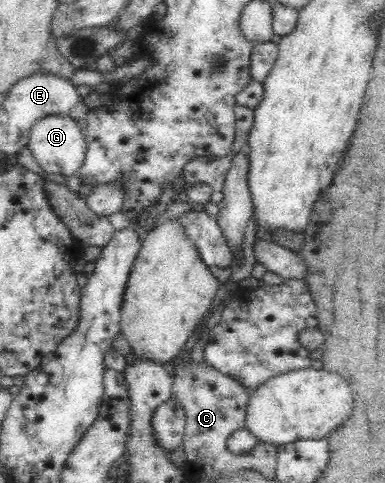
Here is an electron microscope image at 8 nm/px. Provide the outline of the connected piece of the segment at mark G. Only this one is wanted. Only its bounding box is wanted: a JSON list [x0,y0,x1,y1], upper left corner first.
[27,115,87,177]

